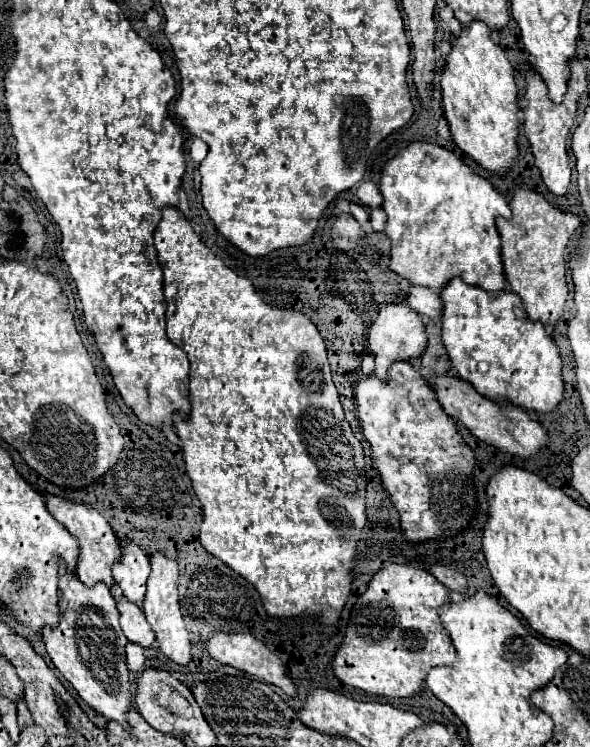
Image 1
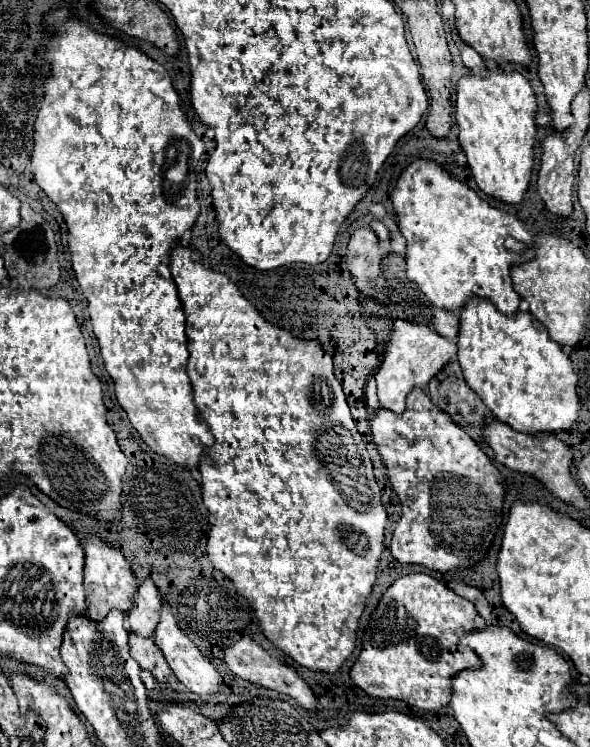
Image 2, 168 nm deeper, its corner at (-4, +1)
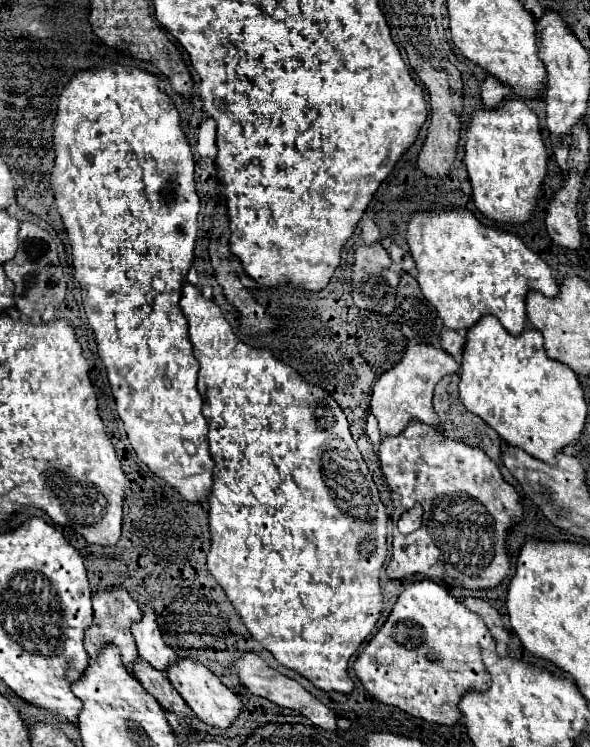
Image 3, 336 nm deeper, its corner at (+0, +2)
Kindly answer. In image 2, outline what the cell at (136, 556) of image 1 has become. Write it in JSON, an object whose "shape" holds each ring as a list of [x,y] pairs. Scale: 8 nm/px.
{"shape":[[[150,579],[142,581],[134,601],[136,601],[136,605],[128,615],[130,631],[140,637],[152,639],[156,625],[160,623],[160,607],[162,607],[162,599],[160,599],[156,585]]]}

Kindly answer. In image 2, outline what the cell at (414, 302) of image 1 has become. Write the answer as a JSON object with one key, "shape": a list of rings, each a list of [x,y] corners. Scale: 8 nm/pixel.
{"shape":[[[436,309],[432,325],[436,327],[436,331],[446,337],[446,339],[456,339],[458,335],[458,327],[460,327],[460,313],[444,313],[442,309]]]}

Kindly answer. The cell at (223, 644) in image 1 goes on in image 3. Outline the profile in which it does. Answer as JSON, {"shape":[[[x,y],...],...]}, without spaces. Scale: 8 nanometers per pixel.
{"shape":[[[244,652],[236,662],[234,662],[234,668],[238,672],[238,678],[240,682],[256,696],[262,696],[262,698],[268,698],[270,702],[278,704],[278,706],[284,706],[284,708],[292,708],[300,714],[304,714],[308,720],[312,720],[316,726],[322,726],[326,730],[336,730],[336,714],[326,708],[318,698],[314,698],[304,686],[300,686],[296,680],[288,678],[288,676],[282,676],[282,674],[276,674],[272,668],[266,666],[266,662],[256,654],[256,652]]]}

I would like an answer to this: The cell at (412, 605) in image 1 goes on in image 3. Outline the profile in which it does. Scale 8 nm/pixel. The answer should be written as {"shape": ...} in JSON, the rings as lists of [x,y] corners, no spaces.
{"shape":[[[418,580],[410,582],[402,594],[398,596],[390,616],[376,632],[376,636],[366,644],[364,652],[354,662],[356,678],[362,682],[364,690],[376,700],[398,706],[400,710],[424,718],[436,724],[456,724],[462,716],[458,710],[458,702],[462,692],[468,690],[488,690],[490,676],[480,658],[480,648],[494,650],[494,640],[478,614],[470,612],[460,600],[456,600],[444,586],[434,580]]]}

